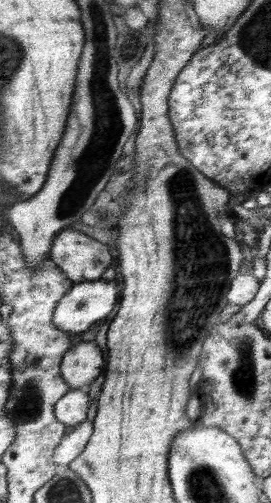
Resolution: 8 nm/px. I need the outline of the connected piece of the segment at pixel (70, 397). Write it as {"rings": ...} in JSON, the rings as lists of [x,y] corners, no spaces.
{"rings":[[[72,388],[55,404],[56,420],[66,424],[68,429],[86,420],[89,400],[86,388]]]}

